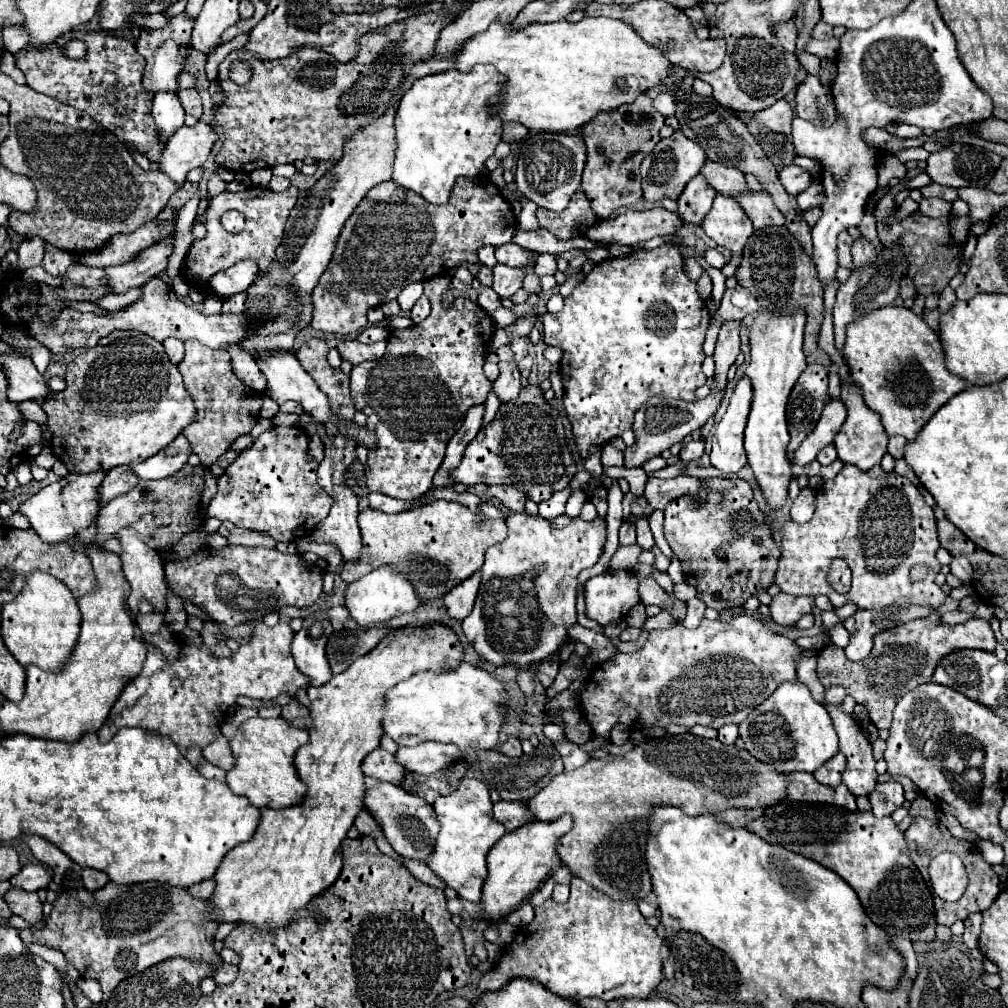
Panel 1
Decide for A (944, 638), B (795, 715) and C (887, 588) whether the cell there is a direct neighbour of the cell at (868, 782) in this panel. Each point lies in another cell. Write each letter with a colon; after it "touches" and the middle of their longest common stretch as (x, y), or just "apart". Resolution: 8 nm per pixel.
A: touches (839, 686)
B: touches (833, 726)
C: apart

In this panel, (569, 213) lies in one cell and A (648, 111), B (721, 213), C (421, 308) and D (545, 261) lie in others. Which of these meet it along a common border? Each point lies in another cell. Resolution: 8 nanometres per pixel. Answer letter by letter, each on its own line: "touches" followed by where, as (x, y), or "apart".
A: touches (589, 203)
B: apart
C: apart
D: apart

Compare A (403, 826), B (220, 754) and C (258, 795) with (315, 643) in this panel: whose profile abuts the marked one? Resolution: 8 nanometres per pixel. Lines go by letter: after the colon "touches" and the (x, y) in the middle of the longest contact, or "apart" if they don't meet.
A: apart
B: apart
C: apart

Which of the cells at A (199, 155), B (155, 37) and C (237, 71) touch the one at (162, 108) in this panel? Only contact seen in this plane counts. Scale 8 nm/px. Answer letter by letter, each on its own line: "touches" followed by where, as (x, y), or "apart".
A: touches (175, 131)
B: touches (166, 89)
C: apart

